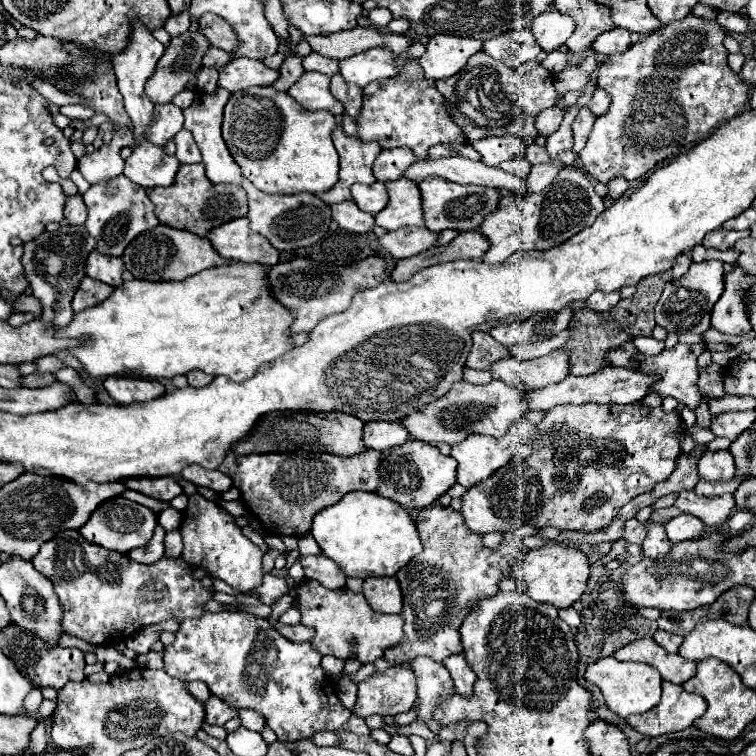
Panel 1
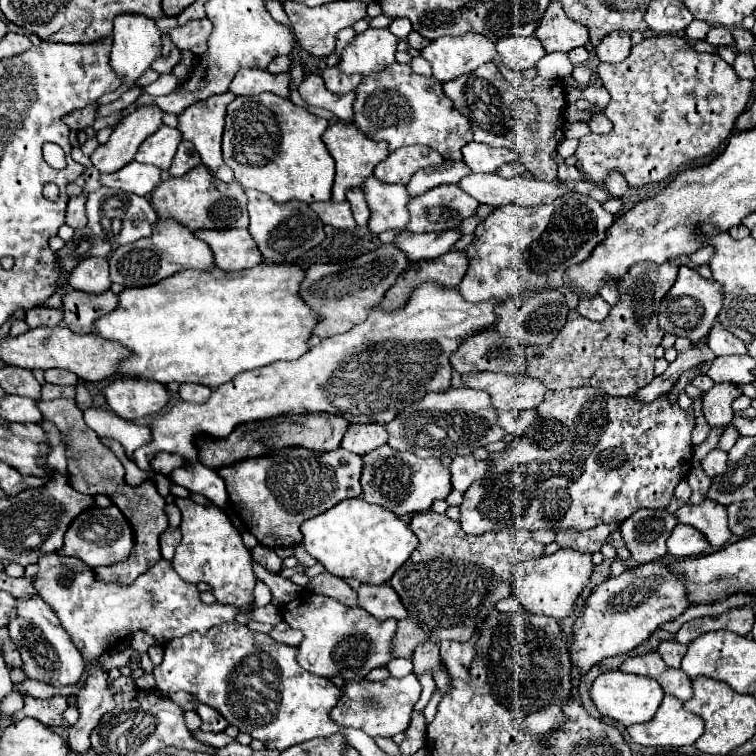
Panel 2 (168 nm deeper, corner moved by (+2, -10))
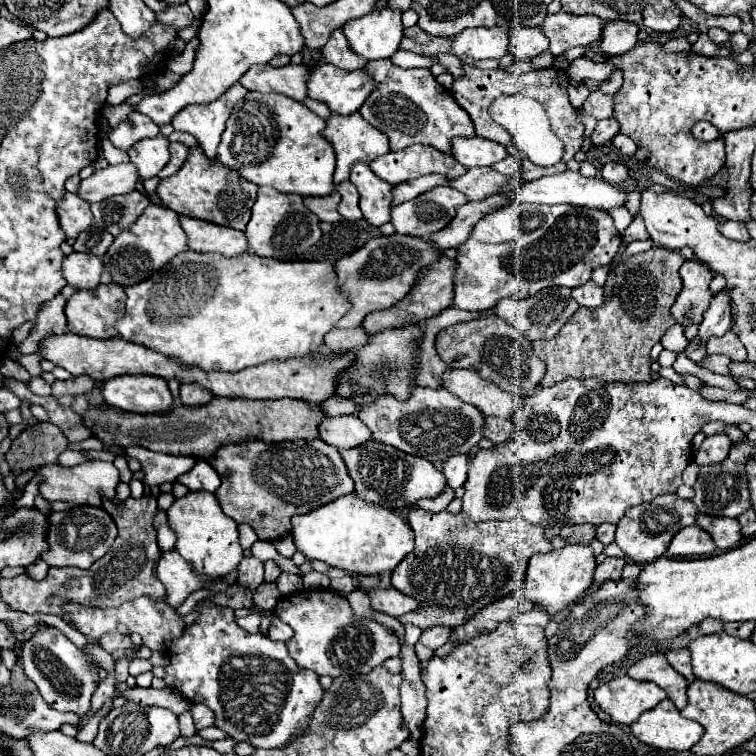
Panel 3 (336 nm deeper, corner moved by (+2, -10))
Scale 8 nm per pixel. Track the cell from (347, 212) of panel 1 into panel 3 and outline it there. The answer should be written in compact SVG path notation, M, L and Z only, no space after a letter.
M336 191L326 197L304 197L304 203L312 213L318 215L320 221L328 221L328 223L342 221L342 215L338 213L340 195Z

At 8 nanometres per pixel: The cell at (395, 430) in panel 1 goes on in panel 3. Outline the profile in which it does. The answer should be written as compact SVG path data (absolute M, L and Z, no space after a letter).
M354 415L328 417L320 423L320 439L334 445L336 449L352 449L368 443L372 431Z

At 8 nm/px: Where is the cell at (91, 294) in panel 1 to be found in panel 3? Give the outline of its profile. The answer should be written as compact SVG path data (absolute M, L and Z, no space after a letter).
M116 283L98 285L94 291L76 291L66 303L68 331L96 339L116 337L114 323L124 315L124 303L124 287Z

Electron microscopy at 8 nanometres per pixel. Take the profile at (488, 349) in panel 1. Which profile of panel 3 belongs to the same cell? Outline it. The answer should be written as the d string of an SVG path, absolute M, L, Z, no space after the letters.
M496 315L480 317L468 323L458 323L448 329L442 329L436 337L436 351L442 361L452 369L474 369L484 379L490 379L498 387L524 397L536 387L546 373L546 367L532 353L532 345L524 335L518 335L514 327L498 319Z

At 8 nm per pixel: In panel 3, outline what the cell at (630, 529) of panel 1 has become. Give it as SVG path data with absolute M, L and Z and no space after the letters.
M606 523L606 525L598 525L596 527L596 539L602 543L602 545L610 545L614 541L614 531L616 527Z

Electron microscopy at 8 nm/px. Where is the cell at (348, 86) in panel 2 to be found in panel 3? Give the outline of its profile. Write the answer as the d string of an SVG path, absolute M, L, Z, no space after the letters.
M340 29L334 31L334 35L326 43L326 47L322 49L322 55L324 55L326 63L330 63L342 71L358 71L366 65L366 59L358 59L358 55L354 55L354 51L350 51L350 45Z

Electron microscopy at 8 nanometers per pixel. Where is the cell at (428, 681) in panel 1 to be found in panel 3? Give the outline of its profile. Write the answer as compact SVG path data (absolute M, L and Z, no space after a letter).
M432 627L432 629L426 629L422 635L420 635L420 643L424 647L430 647L430 649L438 649L442 647L450 637L450 631L442 629L442 627Z

